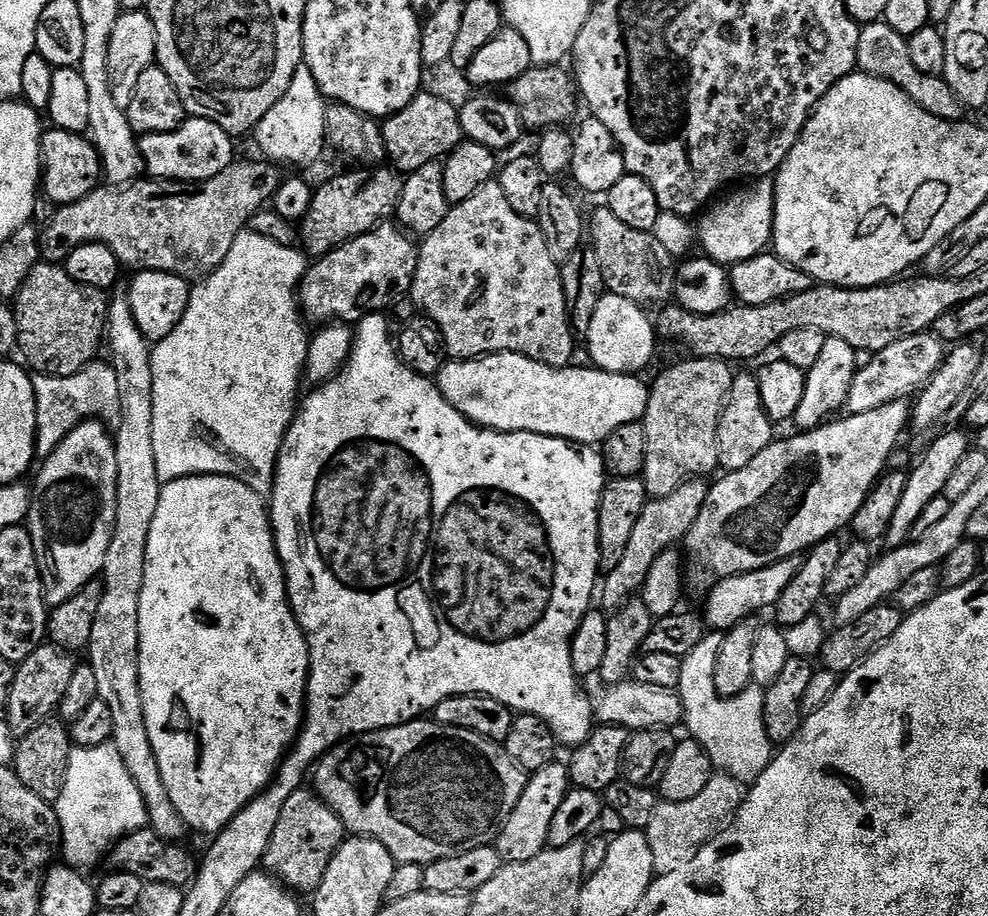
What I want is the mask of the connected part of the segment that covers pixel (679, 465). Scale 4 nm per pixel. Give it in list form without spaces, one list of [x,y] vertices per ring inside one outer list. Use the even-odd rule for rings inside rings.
[[[711,356],[687,359],[670,365],[656,381],[651,381],[650,384],[648,405],[642,421],[646,430],[646,462],[642,479],[649,497],[652,498],[674,494],[674,490],[678,490],[678,486],[682,486],[687,480],[711,477],[711,472],[720,468],[716,441],[718,422],[728,399],[728,391],[732,388],[733,365],[729,361]]]

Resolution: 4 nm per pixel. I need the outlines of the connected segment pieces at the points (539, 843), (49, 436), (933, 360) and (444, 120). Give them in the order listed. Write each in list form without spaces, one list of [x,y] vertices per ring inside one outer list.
[[[553,762],[529,775],[522,798],[518,798],[518,806],[514,806],[514,810],[503,817],[504,824],[502,820],[498,828],[494,846],[500,851],[501,861],[510,864],[530,862],[530,858],[548,847],[550,822],[554,822],[554,814],[558,806],[562,806],[562,798],[566,798],[569,787],[568,765],[564,762]]]
[[[93,362],[78,374],[69,376],[32,376],[32,385],[36,395],[38,426],[36,427],[36,454],[46,458],[56,452],[57,446],[74,429],[81,427],[91,416],[101,416],[104,420],[115,421],[120,415],[118,398],[118,374],[114,374],[111,363]]]
[[[927,331],[916,336],[907,336],[886,346],[886,350],[865,359],[868,361],[865,364],[863,361],[857,367],[850,382],[848,396],[844,400],[847,415],[866,414],[869,410],[878,410],[878,406],[886,406],[894,400],[911,397],[917,390],[923,389],[940,368],[940,363],[946,355],[943,342],[932,335],[931,331]]]
[[[427,90],[417,92],[410,106],[387,117],[382,127],[388,151],[387,163],[400,174],[422,170],[422,166],[443,161],[466,139],[460,125],[459,107],[455,103],[452,105],[446,97],[435,96]]]

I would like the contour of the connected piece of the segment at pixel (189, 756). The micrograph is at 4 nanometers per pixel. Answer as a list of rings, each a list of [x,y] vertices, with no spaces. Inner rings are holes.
[[[187,476],[181,480],[167,481],[160,489],[158,498],[158,510],[154,510],[154,522],[150,526],[150,538],[146,542],[146,570],[142,578],[142,594],[138,602],[138,638],[140,649],[138,650],[138,674],[140,675],[140,689],[142,690],[142,710],[146,718],[146,734],[150,734],[150,746],[154,746],[154,758],[158,758],[158,770],[162,770],[162,782],[166,782],[166,794],[170,802],[174,802],[174,808],[185,822],[189,829],[196,832],[209,832],[215,834],[221,832],[226,825],[232,821],[234,814],[238,814],[240,808],[246,807],[255,796],[264,791],[272,783],[281,760],[288,755],[290,749],[295,745],[296,737],[299,736],[304,722],[304,710],[308,698],[308,640],[300,628],[299,622],[288,600],[288,583],[284,581],[284,568],[280,564],[280,556],[276,552],[276,537],[272,531],[272,521],[269,509],[265,501],[250,486],[242,481],[235,480],[229,476]]]

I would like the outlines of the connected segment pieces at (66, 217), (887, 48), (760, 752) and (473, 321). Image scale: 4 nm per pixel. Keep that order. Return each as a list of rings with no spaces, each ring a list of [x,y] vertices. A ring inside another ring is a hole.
[[[237,159],[226,170],[222,170],[222,174],[209,180],[185,182],[140,178],[123,186],[98,186],[86,198],[59,205],[55,209],[48,229],[43,229],[40,237],[41,257],[48,262],[63,262],[78,246],[105,244],[114,250],[125,269],[169,272],[181,276],[183,280],[199,282],[218,270],[222,262],[226,262],[226,254],[230,254],[234,238],[245,231],[255,212],[261,211],[280,189],[281,169],[271,162],[260,160]]]
[[[877,22],[861,27],[856,62],[859,71],[894,82],[894,86],[898,86],[911,100],[918,102],[918,106],[922,106],[922,110],[926,110],[938,118],[959,121],[963,117],[960,115],[965,115],[966,109],[963,102],[957,98],[954,90],[950,90],[944,77],[922,74],[922,70],[918,70],[918,66],[914,66],[914,62],[910,62],[910,50],[905,36],[890,30],[890,26],[886,23]]]
[[[705,635],[704,640],[681,659],[682,678],[678,695],[684,707],[682,724],[688,727],[687,735],[708,751],[713,765],[721,773],[741,782],[751,782],[763,774],[774,755],[774,745],[764,725],[764,692],[749,690],[737,696],[717,694],[714,662],[723,641],[723,635]]]
[[[494,178],[478,190],[474,190],[474,194],[470,194],[470,198],[466,198],[466,202],[451,205],[446,218],[442,218],[438,230],[423,237],[418,251],[420,257],[410,295],[415,300],[417,309],[438,329],[441,338],[444,339],[444,346],[449,357],[458,360],[475,360],[478,356],[487,356],[493,352],[517,352],[551,368],[567,368],[573,363],[572,351],[575,350],[576,344],[572,341],[574,333],[572,324],[568,320],[561,265],[556,264],[554,258],[550,258],[550,250],[546,250],[546,238],[542,234],[539,223],[535,219],[518,214],[518,210],[514,210],[514,206],[510,206],[510,202],[506,202],[506,194],[502,194],[499,179]]]

